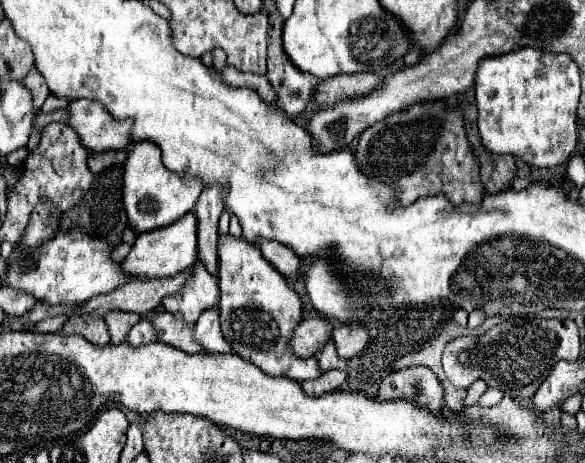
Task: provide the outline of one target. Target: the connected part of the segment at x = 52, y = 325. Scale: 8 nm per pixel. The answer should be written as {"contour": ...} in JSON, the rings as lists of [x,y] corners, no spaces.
{"contour":[[[54,316],[54,318],[46,318],[42,322],[36,324],[38,332],[60,332],[62,326],[66,322],[66,316]]]}

